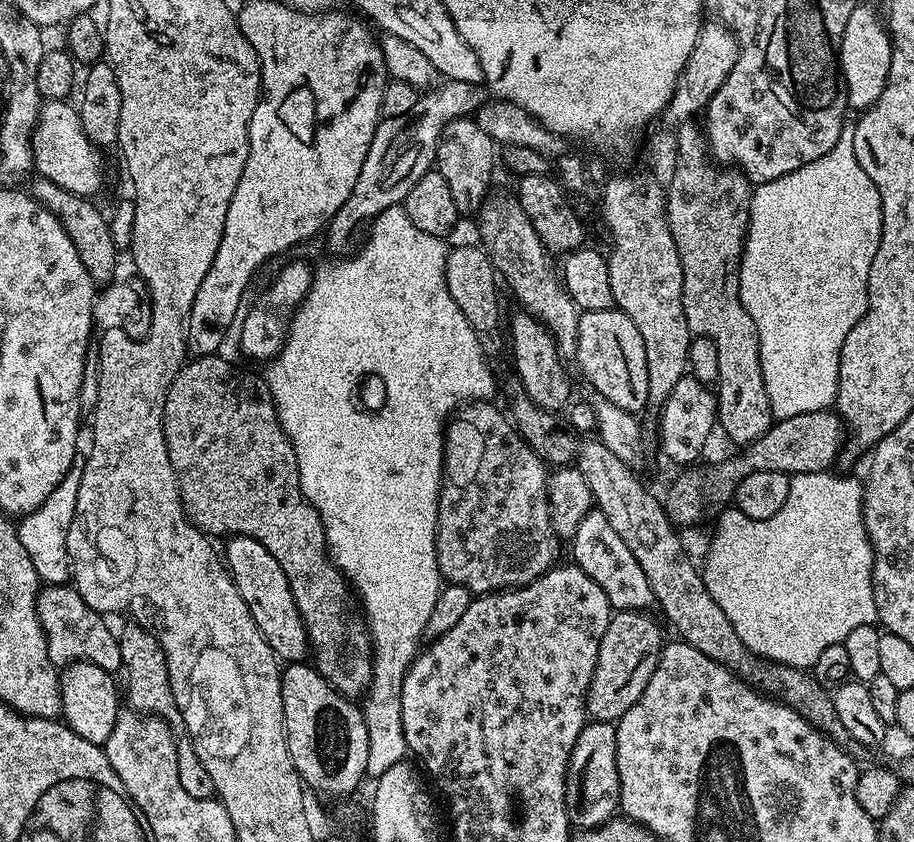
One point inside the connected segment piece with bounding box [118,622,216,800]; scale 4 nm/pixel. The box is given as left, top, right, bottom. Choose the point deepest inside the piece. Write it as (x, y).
(141, 656)

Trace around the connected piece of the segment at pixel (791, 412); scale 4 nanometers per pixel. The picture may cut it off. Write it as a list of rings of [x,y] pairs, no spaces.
[[[845,126],[841,130],[838,142],[830,150],[826,150],[826,154],[822,154],[822,158],[818,158],[782,178],[774,178],[770,182],[753,187],[752,201],[748,203],[748,236],[744,240],[744,253],[740,259],[740,301],[750,314],[750,318],[754,318],[754,326],[758,330],[762,374],[766,382],[766,394],[770,398],[770,410],[776,420],[792,418],[797,414],[823,412],[835,405],[842,342],[846,342],[846,334],[850,334],[850,330],[854,330],[854,326],[864,317],[868,309],[870,262],[874,262],[874,254],[878,254],[878,242],[881,234],[880,195],[870,174],[866,174],[866,170],[862,170],[862,166],[858,166],[858,158],[854,154],[854,134],[851,127]]]

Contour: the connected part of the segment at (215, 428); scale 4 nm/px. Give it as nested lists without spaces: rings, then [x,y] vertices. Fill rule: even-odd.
[[[213,354],[189,359],[174,378],[174,382],[166,394],[164,437],[170,454],[170,466],[174,466],[174,474],[180,487],[180,500],[184,504],[184,515],[209,537],[249,536],[258,542],[262,542],[262,546],[266,546],[266,550],[270,550],[270,554],[274,554],[274,558],[278,558],[278,566],[282,566],[282,574],[286,574],[286,578],[290,582],[290,590],[294,594],[294,602],[298,606],[298,614],[306,626],[311,655],[313,657],[316,655],[316,660],[314,659],[316,671],[322,678],[326,678],[330,687],[335,688],[341,696],[349,698],[363,697],[367,693],[368,687],[372,685],[372,657],[374,653],[372,650],[372,636],[368,633],[368,622],[362,611],[362,605],[352,585],[348,583],[346,577],[340,573],[340,568],[329,557],[322,518],[318,514],[318,510],[314,510],[314,506],[304,498],[304,491],[300,485],[298,458],[294,454],[294,446],[290,442],[290,438],[282,430],[276,403],[270,394],[265,377],[263,375],[255,376],[252,372],[243,372],[242,369],[235,368],[230,361],[223,360],[222,357],[223,355]]]

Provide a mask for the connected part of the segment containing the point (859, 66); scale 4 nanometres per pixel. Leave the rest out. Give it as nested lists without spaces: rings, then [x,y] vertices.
[[[857,3],[852,9],[846,30],[842,30],[840,39],[840,75],[846,89],[846,104],[849,109],[863,110],[878,102],[878,94],[886,86],[890,74],[892,57],[892,38],[885,21],[872,8]]]

